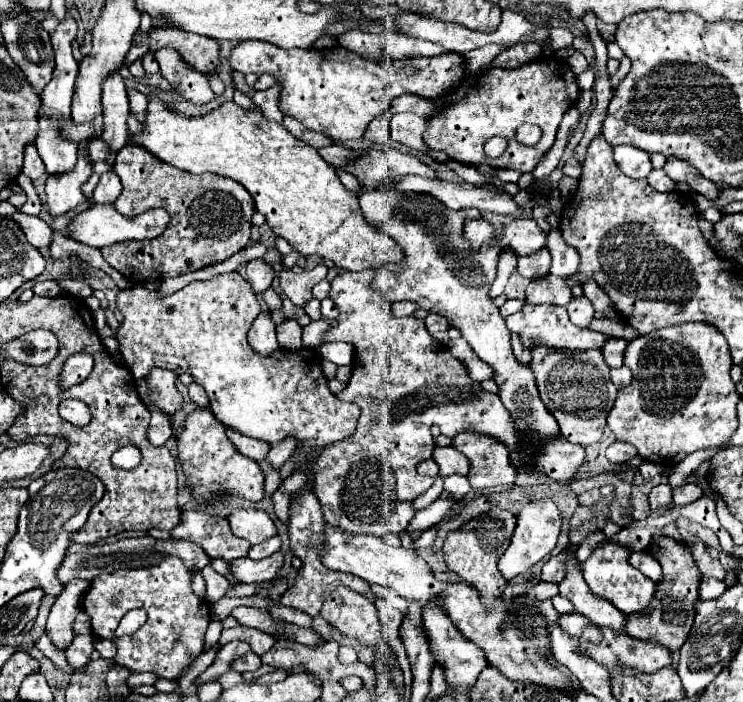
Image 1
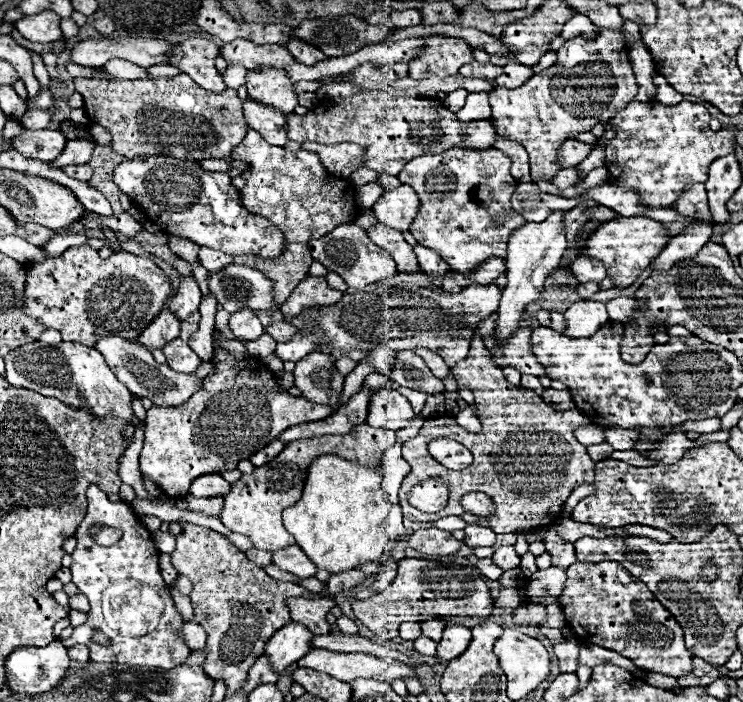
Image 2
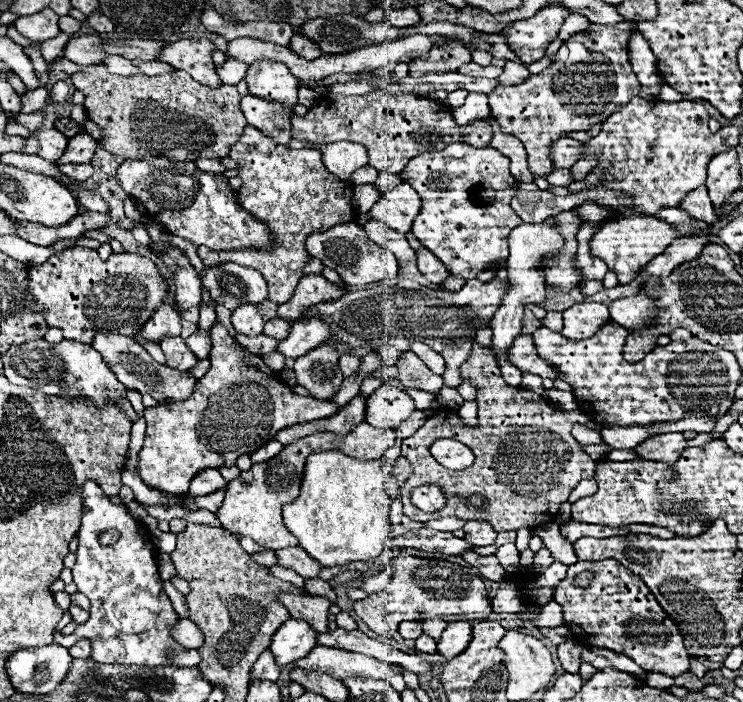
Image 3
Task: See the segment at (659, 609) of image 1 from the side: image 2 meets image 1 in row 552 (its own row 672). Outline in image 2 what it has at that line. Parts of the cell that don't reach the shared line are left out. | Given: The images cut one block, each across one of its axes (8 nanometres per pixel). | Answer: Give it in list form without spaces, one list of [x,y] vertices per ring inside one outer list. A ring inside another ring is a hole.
[[[576,562],[568,568],[568,580],[566,588],[560,596],[560,606],[566,616],[566,624],[588,644],[596,644],[608,650],[614,650],[626,658],[630,658],[636,666],[658,672],[666,676],[686,676],[692,672],[692,654],[684,648],[684,632],[676,618],[652,596],[648,586],[634,576],[626,568],[622,568],[620,562]]]

